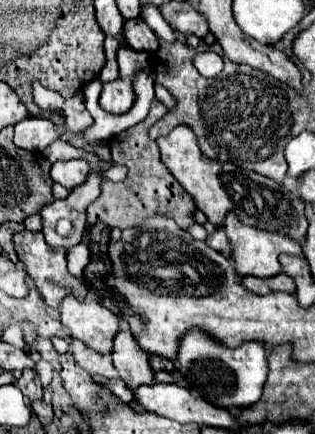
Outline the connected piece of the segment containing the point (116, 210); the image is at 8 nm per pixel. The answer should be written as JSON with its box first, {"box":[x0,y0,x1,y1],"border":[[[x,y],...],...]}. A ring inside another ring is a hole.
{"box":[87,99,197,229],"border":[[[155,99],[151,103],[151,111],[145,117],[145,121],[141,121],[139,125],[133,125],[131,129],[125,129],[125,133],[119,133],[117,137],[113,137],[109,141],[113,161],[127,165],[129,173],[127,173],[127,179],[121,183],[113,183],[113,181],[101,183],[101,195],[87,209],[87,225],[89,227],[95,225],[97,221],[101,221],[111,229],[115,229],[115,227],[129,229],[133,225],[141,225],[141,221],[145,221],[153,215],[167,215],[167,217],[175,219],[175,223],[181,229],[189,229],[195,223],[193,215],[197,211],[197,205],[195,205],[193,197],[189,197],[189,193],[185,193],[185,189],[177,183],[177,179],[161,163],[157,143],[147,135],[149,127],[157,119],[161,119],[165,113],[167,113],[165,105]],[[131,155],[135,155],[135,157],[131,157]]]}

